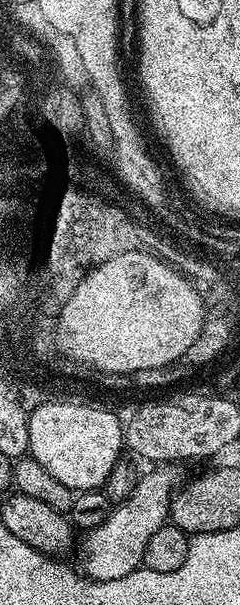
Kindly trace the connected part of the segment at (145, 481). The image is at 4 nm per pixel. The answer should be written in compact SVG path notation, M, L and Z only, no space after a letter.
M153 467L149 474L142 476L137 482L135 491L126 501L120 502L99 523L99 527L88 530L85 537L86 557L82 559L80 568L90 581L110 581L123 579L123 575L131 575L131 571L139 568L143 551L147 547L147 539L159 531L169 521L169 502L178 488L179 480L169 467Z

